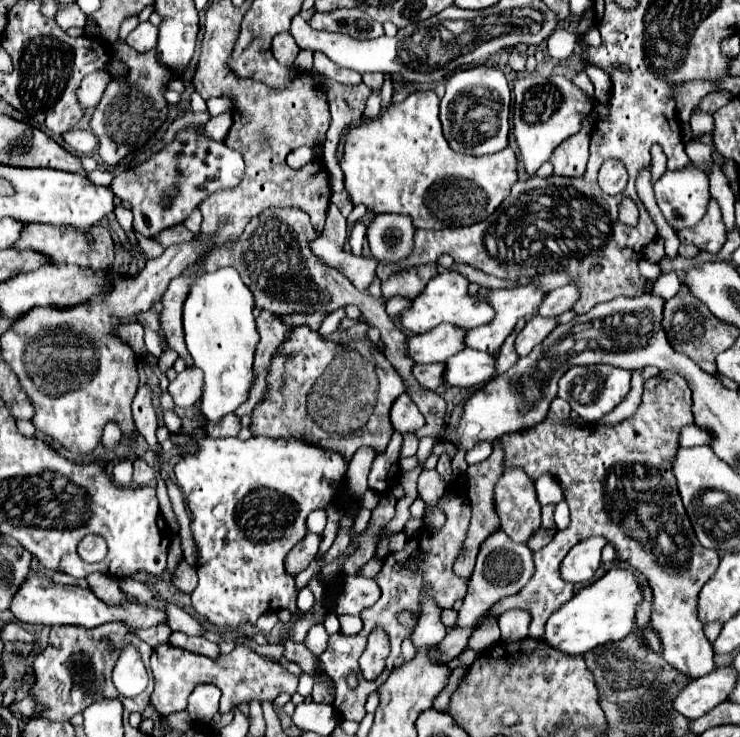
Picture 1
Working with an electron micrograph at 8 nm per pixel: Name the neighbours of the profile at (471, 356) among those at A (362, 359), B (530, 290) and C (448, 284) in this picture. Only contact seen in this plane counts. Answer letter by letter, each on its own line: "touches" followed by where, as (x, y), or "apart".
A: apart
B: touches (481, 351)
C: apart

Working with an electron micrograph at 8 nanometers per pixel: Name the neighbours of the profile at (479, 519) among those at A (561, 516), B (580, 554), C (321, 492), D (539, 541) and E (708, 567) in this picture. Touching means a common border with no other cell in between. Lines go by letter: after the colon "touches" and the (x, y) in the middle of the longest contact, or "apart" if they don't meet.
A: apart
B: apart
C: apart
D: apart
E: touches (504, 452)

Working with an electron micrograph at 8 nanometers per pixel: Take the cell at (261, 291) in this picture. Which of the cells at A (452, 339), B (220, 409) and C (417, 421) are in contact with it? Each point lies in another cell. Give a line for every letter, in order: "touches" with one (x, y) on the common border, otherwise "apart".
A: touches (408, 350)
B: touches (238, 274)
C: touches (417, 409)

